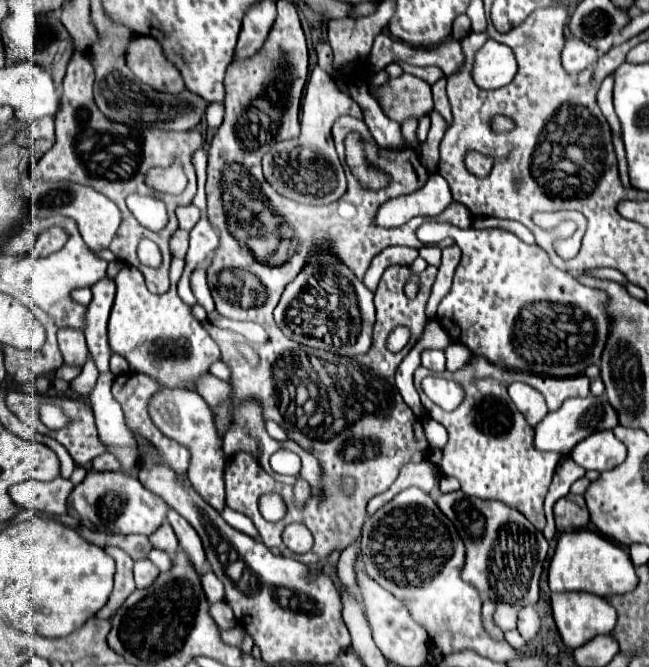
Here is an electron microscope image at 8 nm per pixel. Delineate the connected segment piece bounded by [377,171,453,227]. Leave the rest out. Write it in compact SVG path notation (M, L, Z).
M437 171L429 173L427 183L409 195L389 199L377 211L377 225L399 227L416 216L435 217L453 203L449 185Z

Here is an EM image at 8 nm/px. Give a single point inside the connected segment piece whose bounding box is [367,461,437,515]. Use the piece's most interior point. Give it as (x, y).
(423, 474)

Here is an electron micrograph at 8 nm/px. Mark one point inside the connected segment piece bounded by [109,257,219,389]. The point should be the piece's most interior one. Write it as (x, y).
(158, 335)

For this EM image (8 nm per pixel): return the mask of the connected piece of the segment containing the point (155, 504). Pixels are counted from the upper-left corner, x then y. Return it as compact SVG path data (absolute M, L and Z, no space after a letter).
M89 471L87 477L73 489L67 501L67 511L79 515L81 523L93 531L103 533L141 533L151 535L165 521L167 507L161 497L147 491L137 477L127 473L95 473Z

